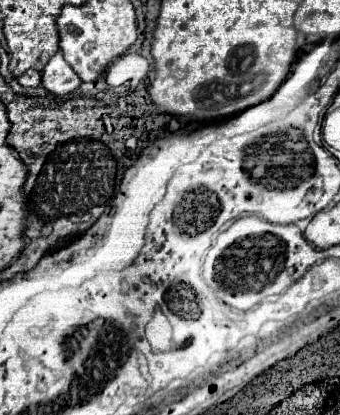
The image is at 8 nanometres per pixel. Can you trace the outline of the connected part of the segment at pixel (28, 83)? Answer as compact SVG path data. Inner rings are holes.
M28 69L28 71L24 71L20 77L18 77L18 83L22 85L22 87L38 87L40 85L40 71L36 71L36 69Z

